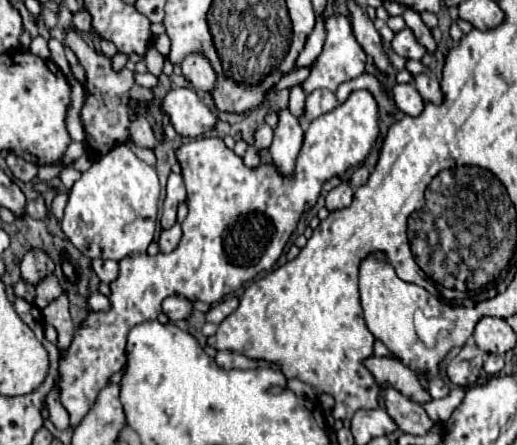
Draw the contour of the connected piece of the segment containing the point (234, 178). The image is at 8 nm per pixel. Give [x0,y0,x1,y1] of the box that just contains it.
[60,91,380,427]

